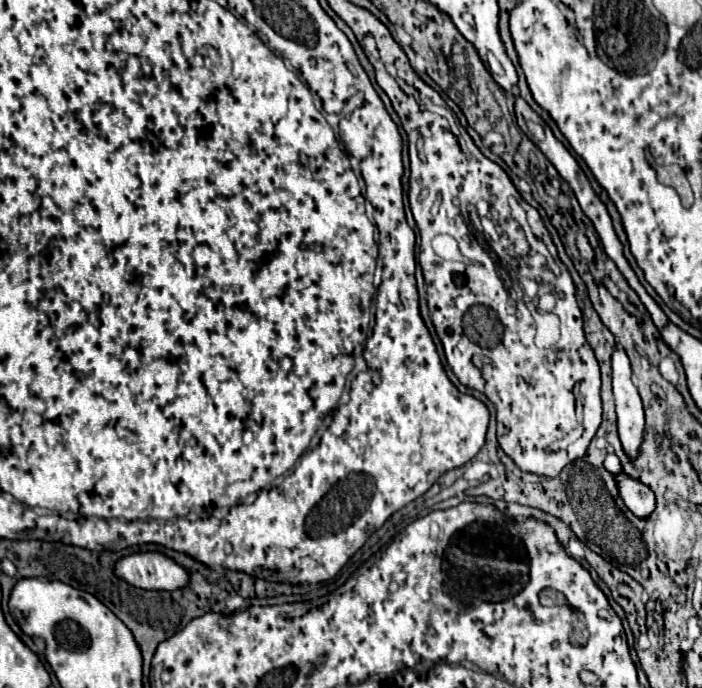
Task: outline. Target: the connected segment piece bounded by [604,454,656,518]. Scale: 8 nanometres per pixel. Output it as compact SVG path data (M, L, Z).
M608 454L608 456L606 456L604 468L614 476L616 488L618 488L618 494L620 494L624 506L626 506L632 514L636 514L638 518L650 516L652 510L654 510L654 504L656 504L654 492L652 492L646 484L642 484L642 482L638 482L638 480L632 480L630 476L626 476L616 454Z

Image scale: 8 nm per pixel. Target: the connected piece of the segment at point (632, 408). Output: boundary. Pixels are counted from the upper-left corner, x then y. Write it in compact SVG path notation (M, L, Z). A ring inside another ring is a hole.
M618 348L612 354L612 386L618 414L618 434L626 454L634 460L644 436L644 408L640 394L632 382L630 360L626 352Z

